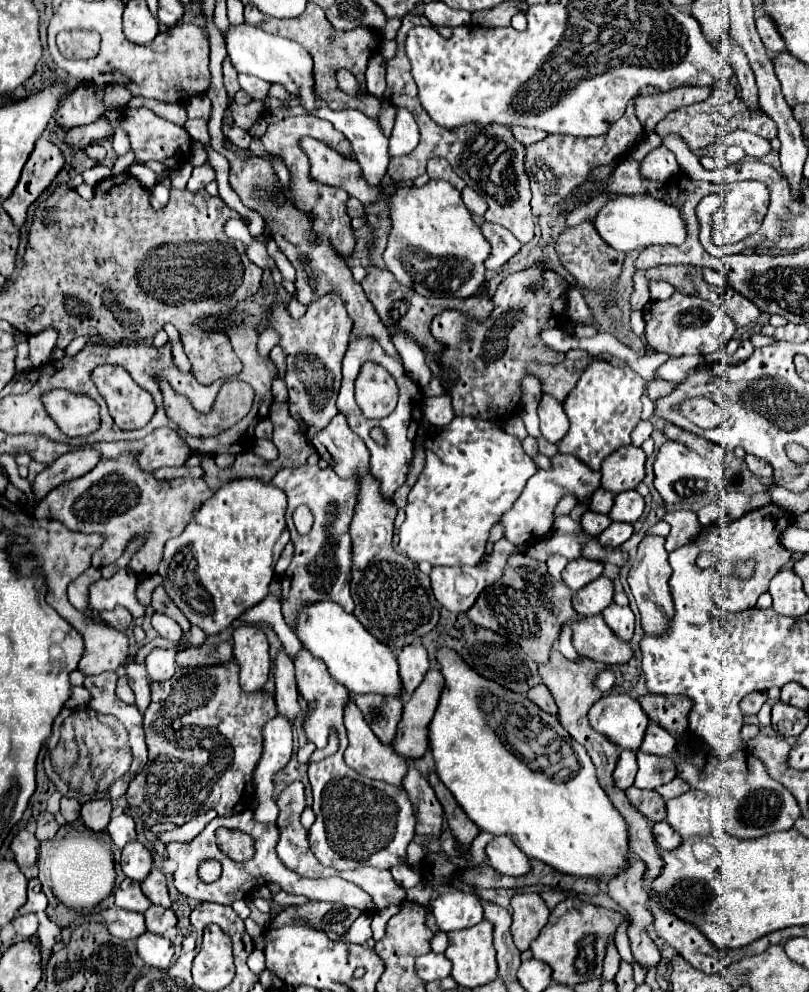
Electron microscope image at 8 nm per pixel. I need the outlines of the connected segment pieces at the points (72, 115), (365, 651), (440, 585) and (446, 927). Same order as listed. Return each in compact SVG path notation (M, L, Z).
M80 84L60 106L58 112L58 122L66 128L90 124L98 120L104 114L106 106L96 100L94 96L94 86L90 84Z
M310 602L300 604L296 610L292 632L300 640L300 644L312 652L318 660L322 660L340 684L344 684L352 694L368 694L378 692L384 696L392 696L402 692L398 662L392 650L378 642L354 614L344 612L344 608L336 602Z
M506 538L498 540L494 544L494 554L490 556L490 564L488 568L474 568L474 566L462 566L462 568L446 568L446 566L434 566L430 572L430 580L432 580L432 592L436 596L436 600L450 612L466 612L474 600L478 598L478 594L490 586L492 582L496 582L502 576L502 570L506 566L506 558L516 552L514 544L510 544Z
M450 890L440 894L432 902L432 912L436 916L436 924L442 932L462 930L476 926L480 920L484 920L484 910L480 900L474 894Z

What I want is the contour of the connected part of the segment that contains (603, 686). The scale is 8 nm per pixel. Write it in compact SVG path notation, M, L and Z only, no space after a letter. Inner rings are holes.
M600 670L596 676L594 676L594 688L600 690L600 692L606 692L610 690L614 684L614 674L610 670Z

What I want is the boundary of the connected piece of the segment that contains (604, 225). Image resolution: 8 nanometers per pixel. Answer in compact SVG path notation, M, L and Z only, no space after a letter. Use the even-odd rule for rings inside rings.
M632 196L632 198L618 198L616 202L610 202L604 206L598 216L594 218L596 232L612 246L614 250L620 252L630 252L630 250L642 250L650 244L682 244L686 240L686 224L678 212L678 208L668 206L666 202L660 202L652 196Z

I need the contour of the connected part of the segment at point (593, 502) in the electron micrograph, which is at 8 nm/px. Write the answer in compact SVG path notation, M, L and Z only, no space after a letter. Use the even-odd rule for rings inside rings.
M598 488L590 498L590 510L598 514L608 514L612 504L614 504L614 494L604 488Z

